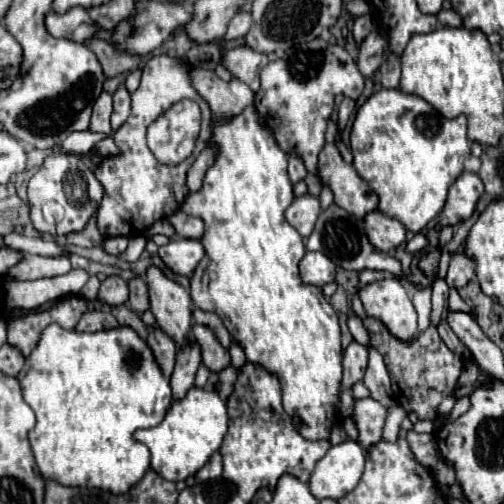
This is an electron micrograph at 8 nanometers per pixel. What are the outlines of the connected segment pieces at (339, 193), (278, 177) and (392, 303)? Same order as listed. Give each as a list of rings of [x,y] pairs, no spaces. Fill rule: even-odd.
[[[325,142],[319,152],[319,178],[335,194],[335,204],[345,208],[357,218],[365,218],[369,212],[379,210],[379,196],[371,192],[369,184],[359,178],[353,166],[345,164],[337,146]]]
[[[247,106],[241,114],[231,116],[229,120],[221,120],[221,118],[213,118],[211,124],[211,136],[207,140],[209,146],[217,148],[217,158],[213,162],[213,166],[209,166],[205,178],[203,178],[203,186],[197,192],[197,212],[195,216],[201,218],[205,222],[205,232],[201,236],[201,244],[205,248],[205,256],[203,260],[197,264],[193,278],[191,278],[191,298],[193,304],[201,310],[207,312],[215,312],[223,324],[227,326],[231,338],[235,342],[239,342],[239,346],[245,350],[247,360],[253,364],[261,364],[263,368],[267,368],[269,372],[279,376],[281,388],[283,388],[283,408],[285,412],[293,418],[295,428],[301,432],[301,436],[305,436],[307,440],[321,440],[321,438],[329,438],[331,426],[335,422],[335,410],[339,406],[339,382],[341,382],[341,330],[339,330],[339,322],[337,322],[337,314],[331,308],[331,304],[323,298],[323,292],[317,290],[315,286],[307,286],[303,284],[303,280],[299,278],[299,262],[305,256],[305,246],[303,246],[303,238],[301,234],[285,220],[285,210],[287,206],[295,200],[293,196],[293,184],[289,180],[287,174],[287,154],[277,146],[271,130],[261,122],[255,106]]]
[[[387,276],[367,284],[359,290],[359,298],[367,316],[381,320],[395,338],[409,342],[417,336],[417,312],[399,278]]]

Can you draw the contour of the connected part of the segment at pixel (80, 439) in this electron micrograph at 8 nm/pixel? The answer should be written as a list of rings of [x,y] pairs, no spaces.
[[[51,324],[41,332],[39,342],[27,356],[17,380],[25,402],[37,416],[37,426],[29,432],[29,442],[43,478],[57,480],[59,484],[81,484],[123,494],[149,470],[149,450],[145,444],[133,440],[133,432],[137,428],[161,424],[165,412],[173,404],[173,396],[153,352],[135,330],[119,326],[109,332],[75,332]]]

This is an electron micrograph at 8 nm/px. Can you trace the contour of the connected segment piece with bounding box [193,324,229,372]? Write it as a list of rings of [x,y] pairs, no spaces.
[[[195,324],[193,326],[193,336],[195,336],[197,344],[201,346],[203,364],[211,372],[221,372],[229,364],[229,352],[221,346],[221,342],[215,336],[215,332],[209,326]]]

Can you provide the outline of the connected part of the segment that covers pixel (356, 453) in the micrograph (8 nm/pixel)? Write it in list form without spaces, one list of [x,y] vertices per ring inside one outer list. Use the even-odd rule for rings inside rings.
[[[345,440],[331,446],[329,452],[315,464],[309,488],[317,500],[339,500],[359,484],[363,470],[365,450],[355,440]]]

